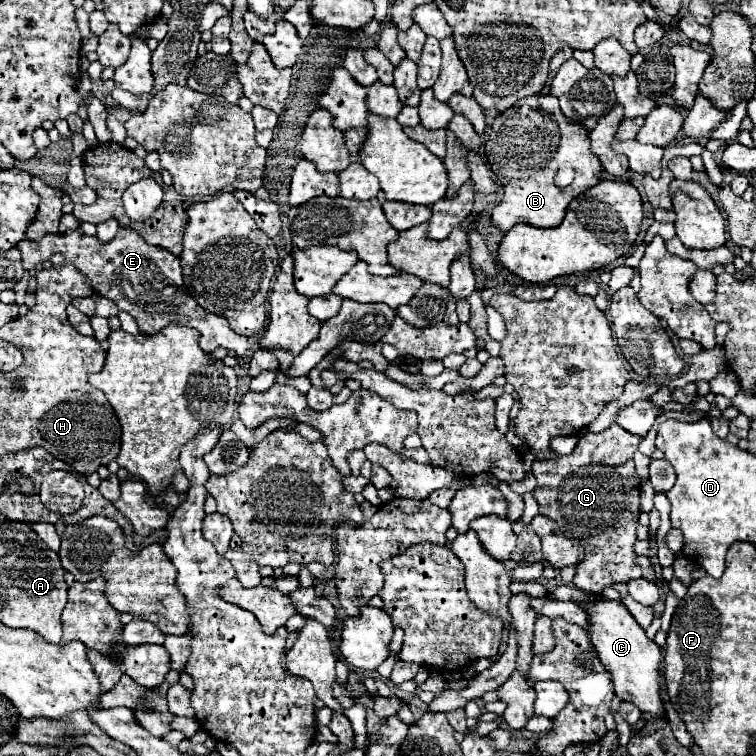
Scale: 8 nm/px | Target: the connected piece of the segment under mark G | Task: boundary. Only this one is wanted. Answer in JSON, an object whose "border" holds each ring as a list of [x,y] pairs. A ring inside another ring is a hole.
{"border":[[[612,423],[602,433],[586,433],[580,437],[570,455],[558,459],[534,461],[532,471],[538,479],[534,497],[538,499],[540,513],[550,517],[560,531],[584,549],[584,561],[576,565],[572,585],[588,591],[602,593],[604,587],[616,581],[630,581],[642,577],[636,563],[634,541],[640,517],[640,477],[636,473],[632,455],[638,449],[640,437],[620,429]]]}

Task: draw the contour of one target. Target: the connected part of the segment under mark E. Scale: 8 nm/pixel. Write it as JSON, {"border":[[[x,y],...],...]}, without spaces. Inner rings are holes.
{"border":[[[70,229],[58,235],[48,235],[40,241],[20,241],[16,245],[22,253],[24,271],[32,271],[42,267],[44,261],[50,261],[52,255],[62,255],[66,261],[74,263],[74,267],[84,273],[94,289],[94,293],[114,301],[118,309],[130,313],[140,333],[154,335],[170,323],[194,327],[200,331],[200,347],[204,351],[214,351],[216,347],[226,347],[236,355],[244,355],[248,351],[248,337],[238,335],[230,329],[228,319],[208,313],[200,307],[192,295],[184,289],[182,281],[182,265],[180,259],[166,249],[148,245],[134,229],[118,229],[116,237],[110,243],[102,243],[96,235],[86,235],[80,229]]]}

